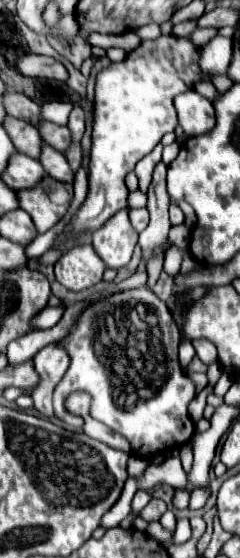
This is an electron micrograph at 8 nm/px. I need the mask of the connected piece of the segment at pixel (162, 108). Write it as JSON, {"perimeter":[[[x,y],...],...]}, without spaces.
{"perimeter":[[[162,34],[158,40],[142,42],[126,56],[124,62],[110,64],[98,74],[88,194],[50,250],[58,250],[70,230],[74,232],[76,244],[84,244],[82,234],[94,234],[118,210],[128,206],[126,174],[134,170],[136,162],[142,160],[166,132],[174,132],[178,125],[174,96],[194,88],[196,80],[204,80],[204,74],[198,68],[196,46],[188,38],[176,38],[172,34]]]}

